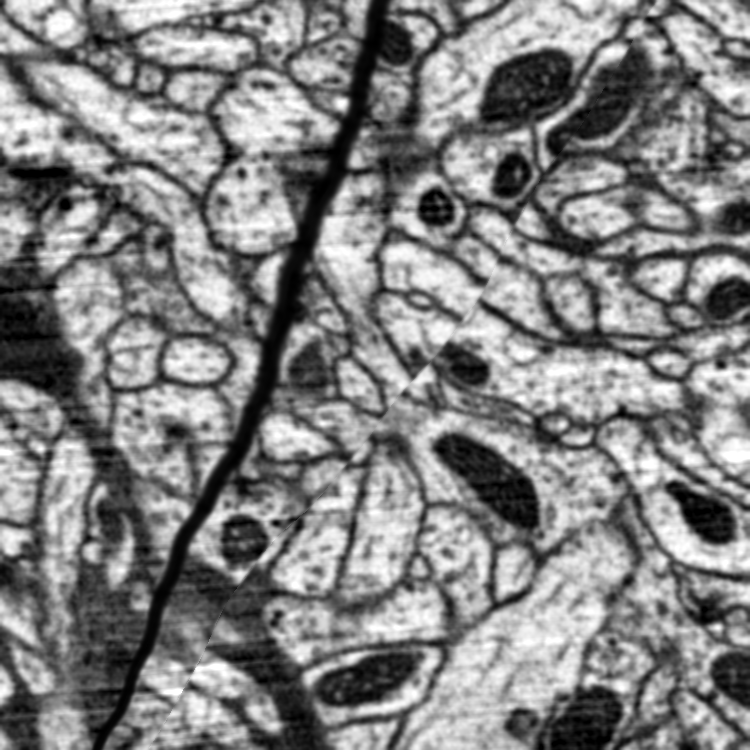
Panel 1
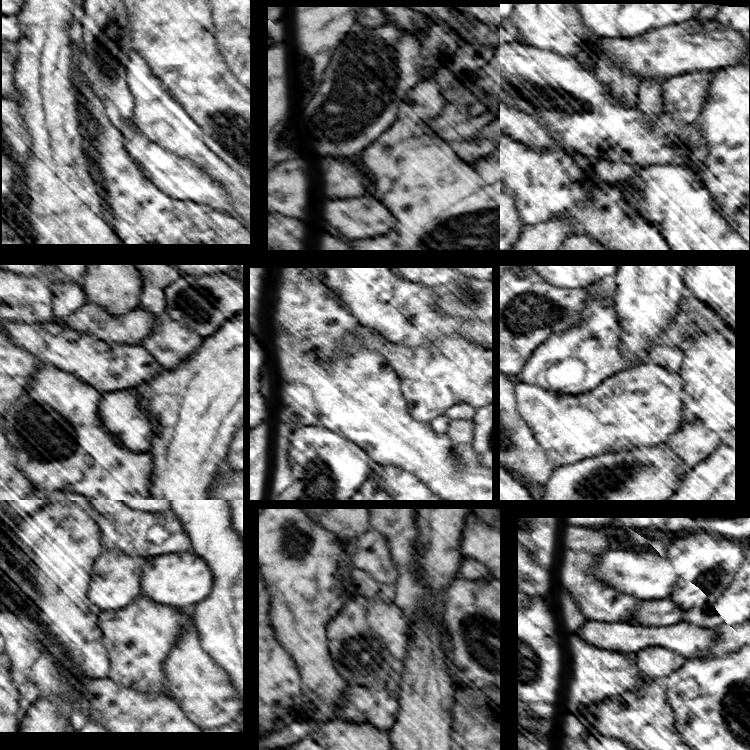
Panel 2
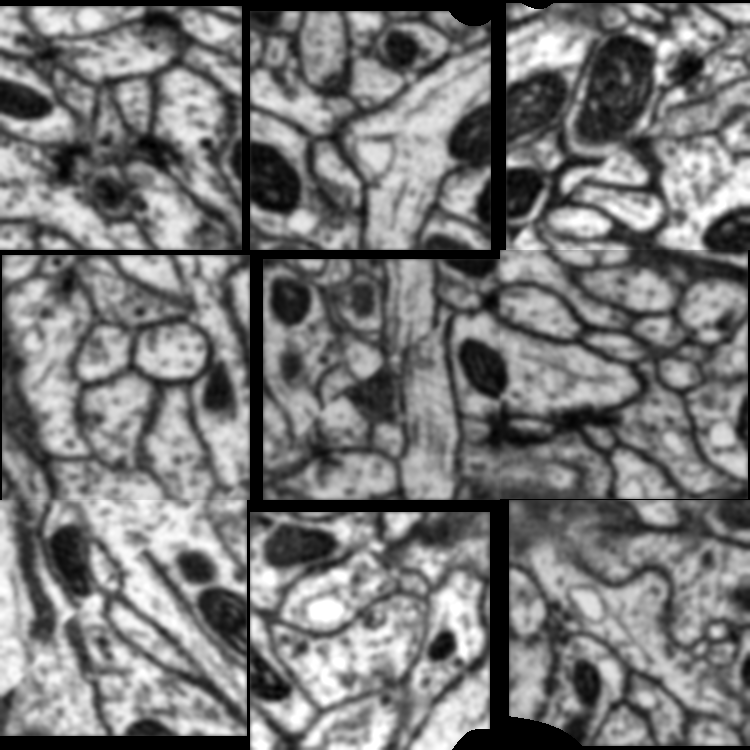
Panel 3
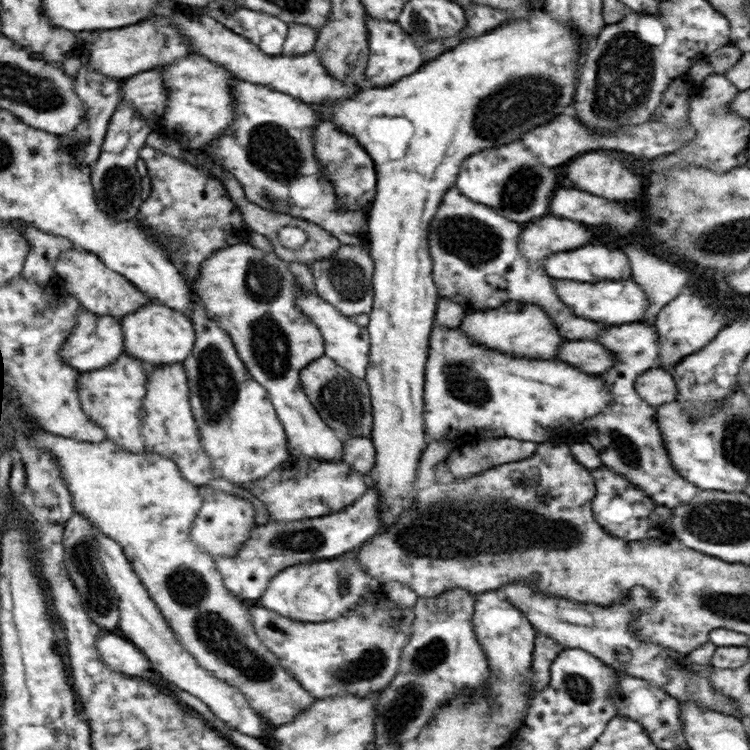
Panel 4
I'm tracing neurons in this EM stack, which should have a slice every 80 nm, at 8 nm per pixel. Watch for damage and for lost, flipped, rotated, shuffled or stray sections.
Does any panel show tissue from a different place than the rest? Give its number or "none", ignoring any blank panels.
none

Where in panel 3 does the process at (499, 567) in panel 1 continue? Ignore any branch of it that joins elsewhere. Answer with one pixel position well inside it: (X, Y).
(526, 609)

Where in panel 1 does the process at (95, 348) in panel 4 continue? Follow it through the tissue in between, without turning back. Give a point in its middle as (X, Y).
(136, 347)

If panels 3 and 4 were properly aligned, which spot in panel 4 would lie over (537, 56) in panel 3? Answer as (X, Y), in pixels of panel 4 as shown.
(541, 46)

